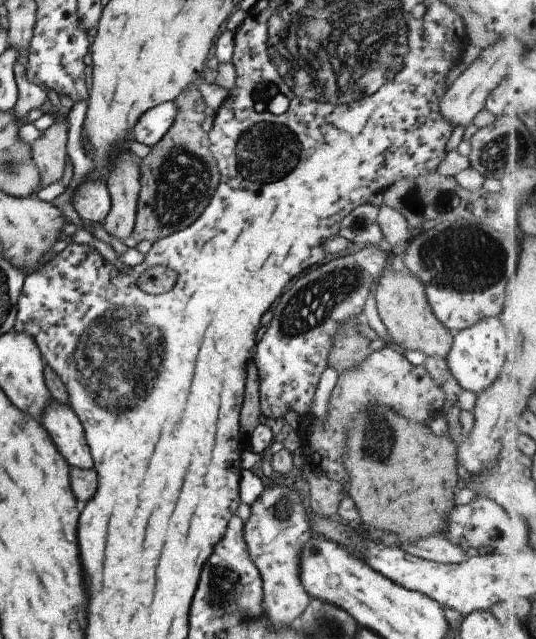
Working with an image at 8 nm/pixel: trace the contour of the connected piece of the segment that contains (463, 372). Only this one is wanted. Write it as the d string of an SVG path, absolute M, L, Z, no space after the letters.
M488 318L477 321L466 329L453 333L453 342L446 354L445 361L450 375L462 390L478 395L494 383L500 375L507 352L514 348L519 351L520 340L510 337L499 318Z

